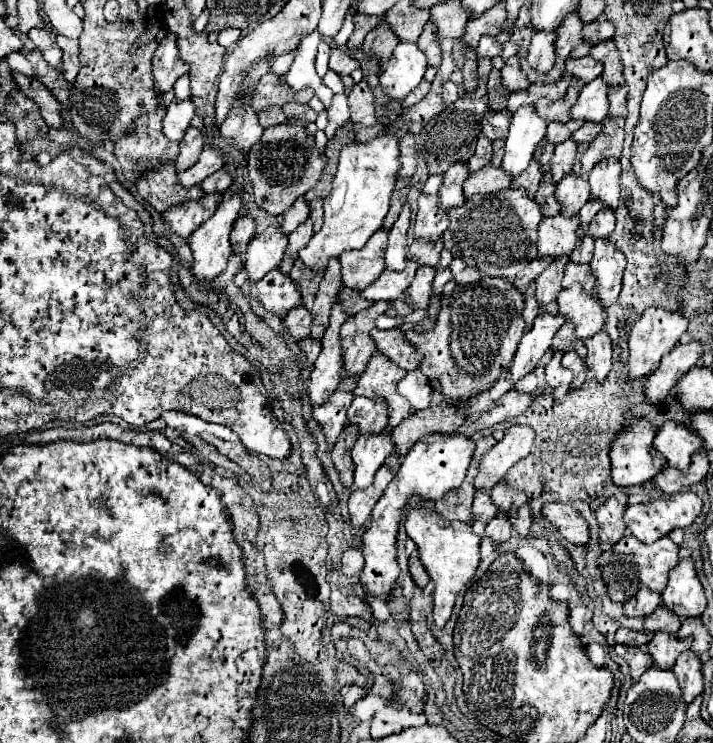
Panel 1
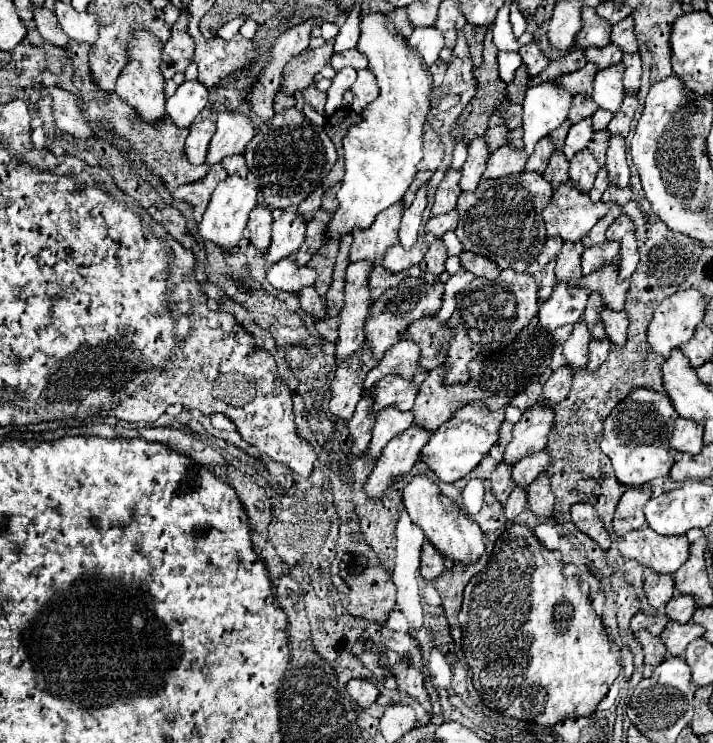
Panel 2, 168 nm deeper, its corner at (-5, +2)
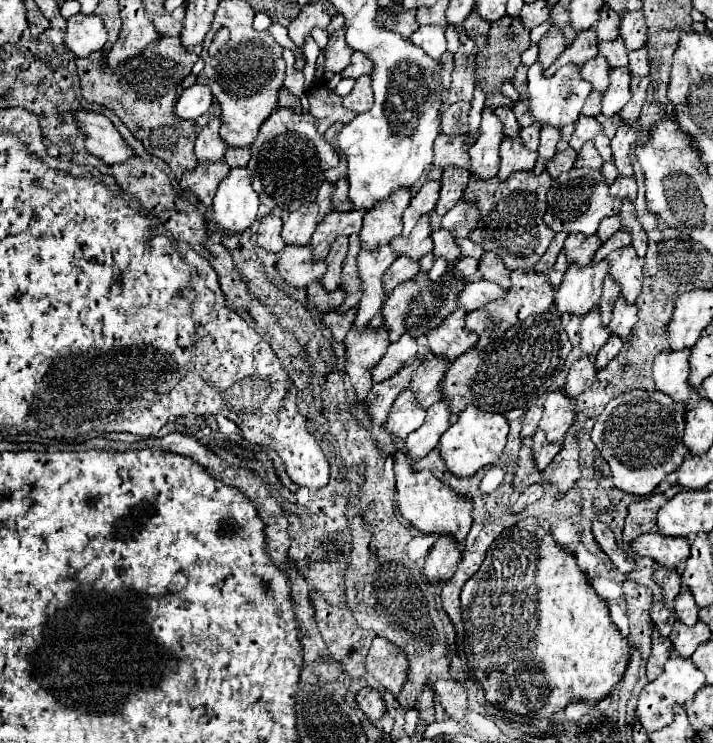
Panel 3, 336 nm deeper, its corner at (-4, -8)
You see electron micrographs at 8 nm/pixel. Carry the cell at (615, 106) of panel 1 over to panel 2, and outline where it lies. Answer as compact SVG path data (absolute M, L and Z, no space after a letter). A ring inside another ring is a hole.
M638 54L624 56L622 64L624 64L624 78L622 78L624 92L630 94L630 96L636 96L638 84L640 84L640 74L642 74L642 68L640 68L640 56L638 56Z

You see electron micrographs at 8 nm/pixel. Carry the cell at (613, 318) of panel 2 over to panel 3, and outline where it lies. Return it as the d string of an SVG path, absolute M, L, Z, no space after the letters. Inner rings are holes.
M617 298L615 308L613 308L613 316L609 322L611 334L625 338L631 332L631 328L635 326L635 322L637 322L637 306L627 304L623 298Z

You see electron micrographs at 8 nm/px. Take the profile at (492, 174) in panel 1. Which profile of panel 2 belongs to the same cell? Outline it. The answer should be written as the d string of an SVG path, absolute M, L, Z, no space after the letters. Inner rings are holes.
M502 146L496 152L492 152L484 178L502 178L510 174L518 174L524 170L526 164L526 154L524 150L514 150L510 146Z

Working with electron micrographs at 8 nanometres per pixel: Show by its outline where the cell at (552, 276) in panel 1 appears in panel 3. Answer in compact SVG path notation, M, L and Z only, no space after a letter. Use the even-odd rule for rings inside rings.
M569 234L565 240L569 264L579 264L579 266L591 264L593 254L597 252L599 246L601 246L601 240L595 234L589 238L585 238L585 234Z

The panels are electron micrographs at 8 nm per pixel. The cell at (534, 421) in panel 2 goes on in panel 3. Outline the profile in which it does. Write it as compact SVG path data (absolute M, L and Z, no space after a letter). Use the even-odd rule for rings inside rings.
M555 390L547 396L543 406L543 418L539 428L547 434L549 442L563 440L565 432L575 420L575 400L569 400L563 390Z

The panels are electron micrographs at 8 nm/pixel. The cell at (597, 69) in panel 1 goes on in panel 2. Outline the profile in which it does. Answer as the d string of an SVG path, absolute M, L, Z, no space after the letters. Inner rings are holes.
M608 44L604 48L588 48L584 54L586 54L588 62L598 66L598 70L618 64L622 60L622 50L618 50L614 44Z

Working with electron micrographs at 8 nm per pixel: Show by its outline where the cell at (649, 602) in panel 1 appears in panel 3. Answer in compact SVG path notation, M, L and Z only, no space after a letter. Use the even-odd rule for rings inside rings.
M659 566L655 570L655 582L663 588L663 596L667 604L675 602L675 596L681 592L681 576L677 570L669 570L667 566Z

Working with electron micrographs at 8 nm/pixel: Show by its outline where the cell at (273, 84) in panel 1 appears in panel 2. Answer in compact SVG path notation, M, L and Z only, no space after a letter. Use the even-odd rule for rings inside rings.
M334 40L322 44L316 50L306 50L300 56L294 56L282 74L280 90L286 94L294 94L298 90L306 90L314 84L314 76L324 68L324 64L334 54Z

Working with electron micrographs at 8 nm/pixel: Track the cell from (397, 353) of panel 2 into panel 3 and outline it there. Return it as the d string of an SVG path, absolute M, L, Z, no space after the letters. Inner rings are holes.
M405 334L405 338L399 338L397 342L393 342L387 348L387 352L379 360L379 364L373 368L373 382L383 382L383 380L391 378L409 360L413 360L413 356L417 356L417 340L409 338L409 334Z

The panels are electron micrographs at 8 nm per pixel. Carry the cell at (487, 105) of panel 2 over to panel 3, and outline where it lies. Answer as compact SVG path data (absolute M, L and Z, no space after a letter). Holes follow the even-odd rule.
M503 16L501 20L493 22L491 24L491 30L489 30L489 42L485 46L485 50L481 50L477 54L477 78L479 78L479 84L481 88L487 92L487 100L485 100L485 106L489 108L497 108L499 104L507 104L507 106L513 106L513 102L501 94L501 86L505 82L513 82L515 78L515 68L521 64L521 54L531 46L529 42L529 30L521 26L521 20L519 18L513 18L513 16Z

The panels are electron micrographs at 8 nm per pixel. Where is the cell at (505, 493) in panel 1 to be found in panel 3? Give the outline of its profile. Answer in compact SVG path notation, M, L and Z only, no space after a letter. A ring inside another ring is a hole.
M537 430L533 436L533 456L535 456L537 468L543 470L553 460L553 456L561 450L561 446L563 446L561 442L547 442L545 432Z

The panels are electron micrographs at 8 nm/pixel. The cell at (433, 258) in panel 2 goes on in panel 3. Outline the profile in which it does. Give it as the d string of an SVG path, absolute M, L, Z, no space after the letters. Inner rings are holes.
M433 228L431 236L433 236L433 242L435 242L435 248L433 248L435 258L443 256L443 258L447 258L451 262L451 260L455 260L461 254L459 246L455 244L453 232L449 232L445 228Z

